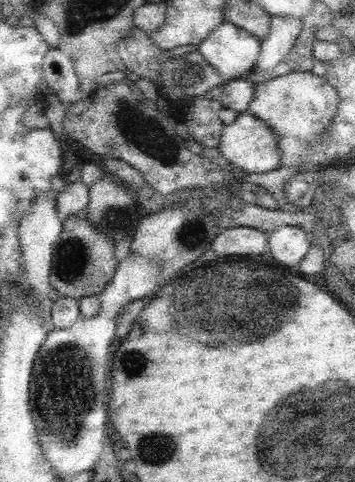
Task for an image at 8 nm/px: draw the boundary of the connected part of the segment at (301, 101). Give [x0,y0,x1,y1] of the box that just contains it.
[246,72,339,168]

